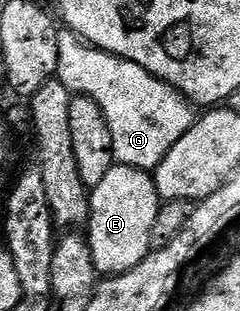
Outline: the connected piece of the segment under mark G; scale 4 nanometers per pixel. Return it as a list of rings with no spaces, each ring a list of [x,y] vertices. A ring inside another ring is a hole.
[[[70,29],[59,32],[55,73],[72,96],[89,97],[105,113],[109,133],[113,133],[113,153],[118,166],[154,172],[169,149],[195,124],[196,108],[175,87],[153,77],[133,61],[83,42]]]

